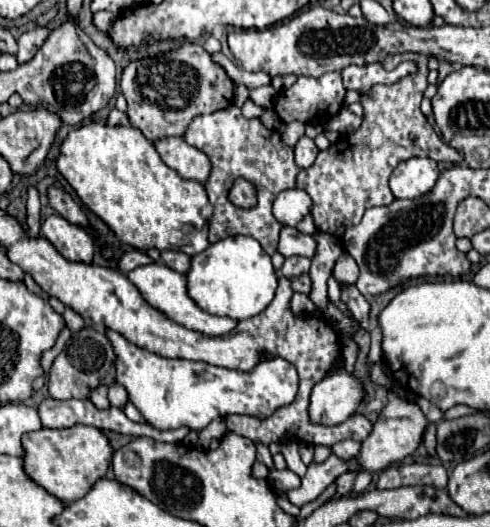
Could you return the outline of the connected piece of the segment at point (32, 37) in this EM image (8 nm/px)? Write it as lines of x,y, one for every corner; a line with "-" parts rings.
37,28
33,32
25,32
17,42
19,42
19,52
17,52
17,62
25,64
29,60
33,60
35,52
43,46
43,42
47,40
49,30
47,28

